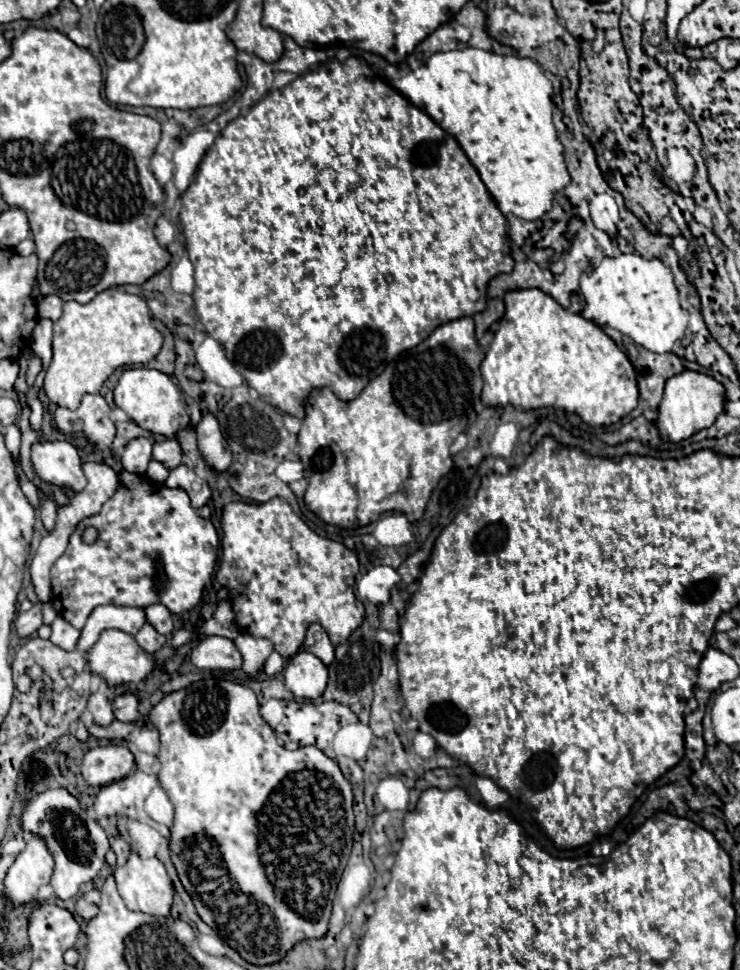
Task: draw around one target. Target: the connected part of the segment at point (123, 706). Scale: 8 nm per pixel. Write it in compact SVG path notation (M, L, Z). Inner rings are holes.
M122 693L114 699L114 717L118 721L138 721L138 699L132 693Z

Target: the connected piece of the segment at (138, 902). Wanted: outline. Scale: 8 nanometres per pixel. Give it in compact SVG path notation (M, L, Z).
M132 851L128 861L114 869L114 879L118 883L118 893L122 895L128 909L150 913L150 915L168 915L170 913L174 887L172 887L172 881L160 859L156 859L156 857L142 859L142 857L138 857L138 853Z

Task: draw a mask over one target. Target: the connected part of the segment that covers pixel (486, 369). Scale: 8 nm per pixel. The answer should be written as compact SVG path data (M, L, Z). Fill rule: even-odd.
M540 289L508 291L504 301L506 301L506 313L480 365L484 379L484 389L482 389L484 405L504 407L510 403L522 409L560 407L580 415L582 421L594 427L618 423L620 419L628 417L634 411L634 407L638 405L636 371L628 355L602 331L600 325L584 319L580 313L566 311L556 299L552 299Z

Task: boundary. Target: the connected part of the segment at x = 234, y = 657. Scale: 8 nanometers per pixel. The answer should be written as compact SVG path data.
M204 637L194 645L190 661L198 669L240 669L242 655L230 639L224 637Z

